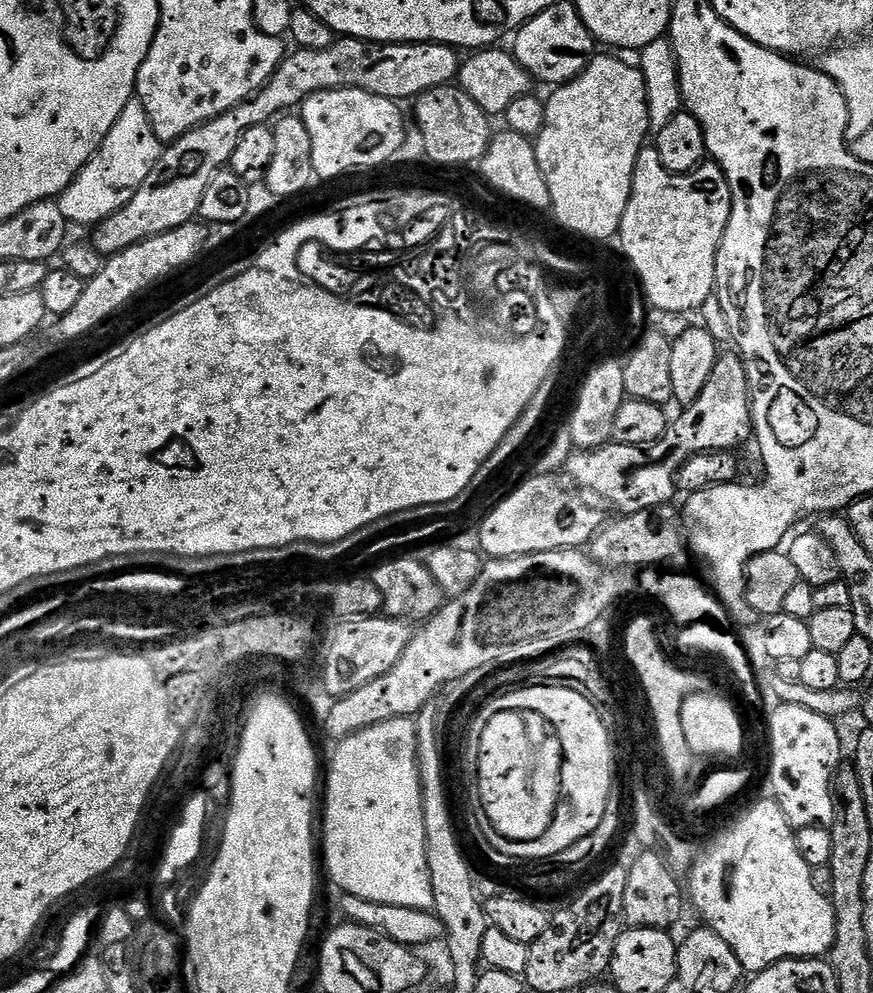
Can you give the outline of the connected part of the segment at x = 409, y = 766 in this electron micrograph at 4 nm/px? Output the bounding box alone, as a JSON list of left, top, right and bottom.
[322,718,434,911]

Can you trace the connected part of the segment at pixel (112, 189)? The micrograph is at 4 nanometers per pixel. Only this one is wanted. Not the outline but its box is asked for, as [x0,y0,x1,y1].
[58,98,161,229]

